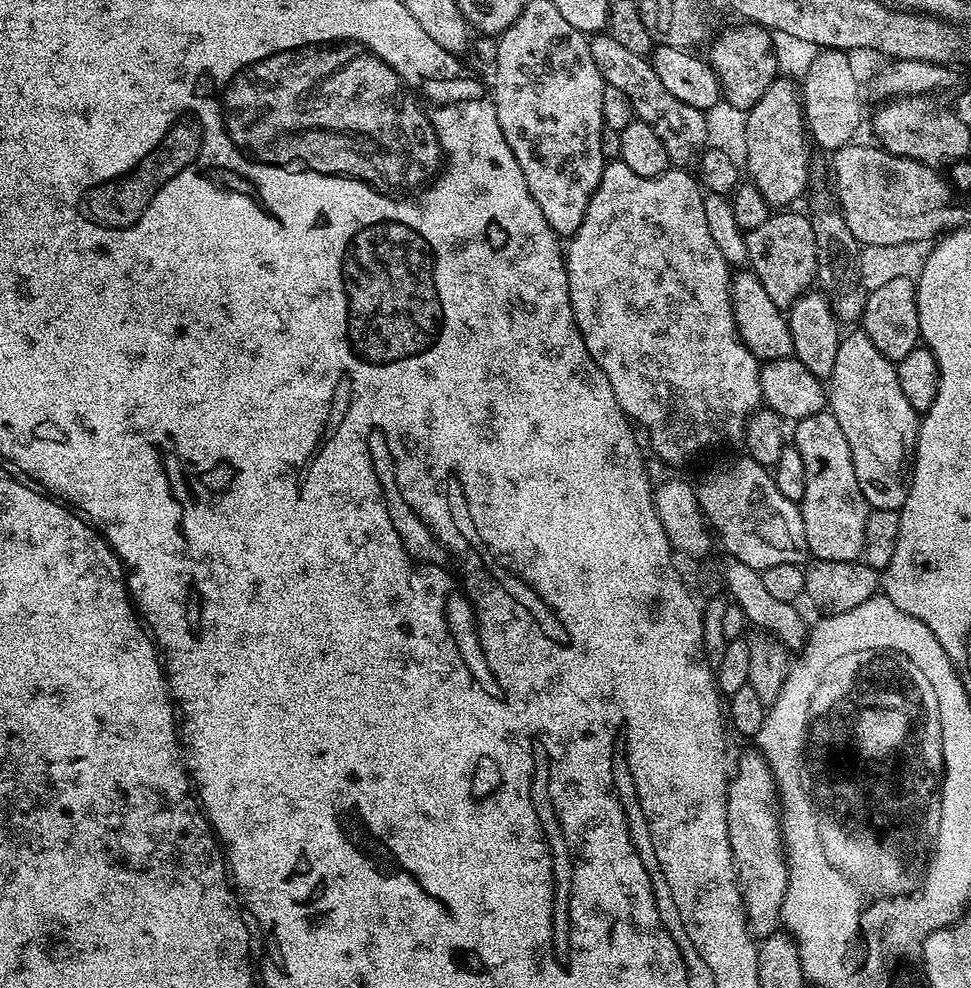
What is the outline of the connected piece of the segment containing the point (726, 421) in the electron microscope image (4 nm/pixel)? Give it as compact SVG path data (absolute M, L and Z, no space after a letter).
M609 159L604 165L604 173L598 182L598 186L594 190L594 194L590 198L590 204L586 206L586 214L582 218L582 224L578 226L578 230L567 241L566 251L564 252L564 265L568 271L568 289L570 290L570 306L574 310L574 318L578 330L582 334L582 342L586 342L586 350L590 350L590 358L594 358L594 362L598 362L598 366L602 370L602 374L606 374L606 378L610 382L610 386L614 390L614 398L618 398L618 406L622 406L622 410L627 414L633 425L644 427L644 432L648 435L648 440L652 443L652 448L656 451L656 456L660 460L665 460L668 464L684 464L687 460L695 458L699 452L704 452L707 448L716 448L719 444L724 444L727 440L739 441L744 435L744 425L747 424L749 416L761 407L762 397L760 395L760 370L761 361L758 360L754 353L744 345L740 340L739 330L736 328L736 316L733 308L732 287L733 273L730 271L730 265L726 262L726 258L722 258L722 253L718 250L718 245L714 242L714 237L710 234L710 226L706 226L706 210L704 209L705 193L702 191L702 185L695 175L692 176L691 171L685 170L680 166L669 167L668 171L655 176L654 178L642 178L642 174L634 174L634 170L630 170L630 166L626 166L619 159Z

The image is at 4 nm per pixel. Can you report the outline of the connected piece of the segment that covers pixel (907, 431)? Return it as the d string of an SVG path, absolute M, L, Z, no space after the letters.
M864 331L841 335L834 370L826 381L826 404L832 416L838 418L838 426L842 426L842 435L846 437L846 446L850 446L850 458L854 462L854 475L858 478L858 486L862 486L869 509L899 512L908 497L908 486L912 483L918 414L910 402L906 402L906 394L902 394L896 364L884 357L882 350L870 342Z

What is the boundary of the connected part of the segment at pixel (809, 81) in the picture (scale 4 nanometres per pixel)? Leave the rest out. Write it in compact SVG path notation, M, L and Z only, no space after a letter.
M817 51L814 62L802 77L802 103L808 135L817 149L818 147L828 148L827 150L845 148L857 139L856 131L860 128L860 115L864 112L863 106L860 105L860 90L862 84L854 78L845 51Z

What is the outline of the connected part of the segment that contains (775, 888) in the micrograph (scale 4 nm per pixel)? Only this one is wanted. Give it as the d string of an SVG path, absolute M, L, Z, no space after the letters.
M751 750L740 761L735 761L734 775L728 781L728 805L726 826L730 834L730 850L736 867L736 878L740 881L740 893L744 899L744 913L748 919L748 930L753 937L765 938L781 927L780 911L788 889L788 857L784 847L784 833L780 827L778 811L778 789L768 759L759 751Z

